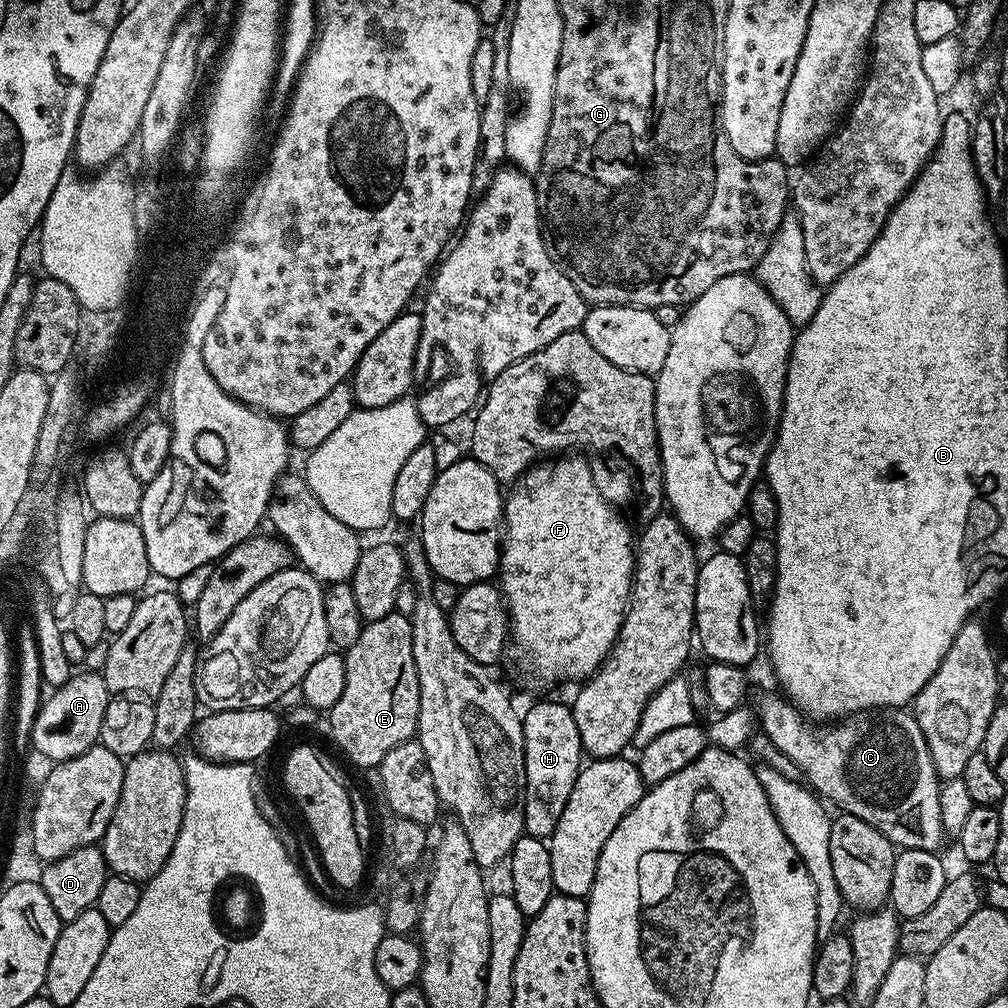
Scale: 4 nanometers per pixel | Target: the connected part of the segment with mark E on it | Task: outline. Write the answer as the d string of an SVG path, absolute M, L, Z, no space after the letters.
M393 610L377 620L369 620L363 625L354 646L343 653L346 666L346 686L342 698L334 702L326 719L332 727L336 744L360 768L375 769L402 742L417 735L416 723L420 717L420 683L418 670L414 666L414 646L412 645L412 622L409 617Z

